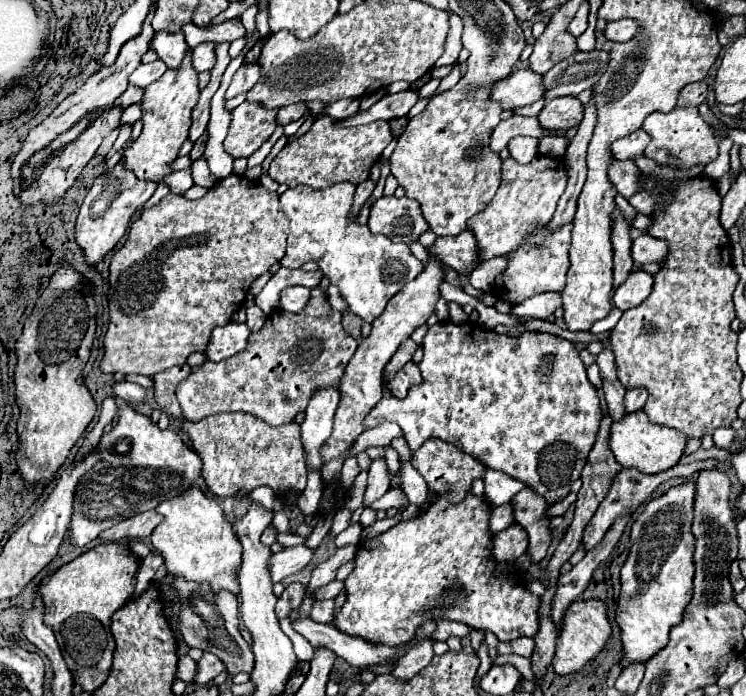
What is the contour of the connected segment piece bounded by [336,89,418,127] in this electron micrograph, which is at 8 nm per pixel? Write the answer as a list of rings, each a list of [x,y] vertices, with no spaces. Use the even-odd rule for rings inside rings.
[[[412,89],[394,93],[394,95],[386,95],[378,103],[374,103],[370,109],[358,111],[356,115],[352,115],[348,119],[340,119],[336,123],[336,127],[344,127],[344,125],[354,127],[354,125],[366,125],[372,121],[380,121],[380,119],[390,121],[394,117],[404,117],[416,105],[416,101],[418,101],[418,93]]]

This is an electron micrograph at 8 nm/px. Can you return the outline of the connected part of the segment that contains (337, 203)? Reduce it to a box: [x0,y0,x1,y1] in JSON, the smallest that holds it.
[280,183,424,323]

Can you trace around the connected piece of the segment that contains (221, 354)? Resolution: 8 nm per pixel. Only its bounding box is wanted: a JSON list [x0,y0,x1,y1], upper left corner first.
[204,321,250,361]

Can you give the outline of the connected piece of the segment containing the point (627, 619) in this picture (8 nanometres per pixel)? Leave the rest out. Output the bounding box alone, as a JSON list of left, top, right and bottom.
[616,483,696,667]

